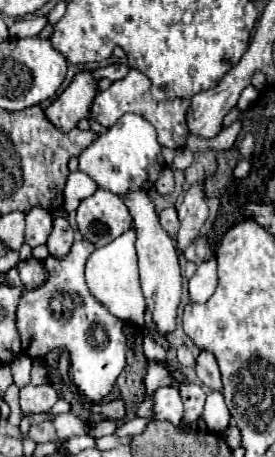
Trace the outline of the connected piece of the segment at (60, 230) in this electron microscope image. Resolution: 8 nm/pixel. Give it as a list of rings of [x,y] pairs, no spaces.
[[[54,216],[54,230],[52,230],[46,246],[50,250],[50,256],[54,256],[54,258],[64,258],[70,252],[72,228],[70,228],[66,218]]]

